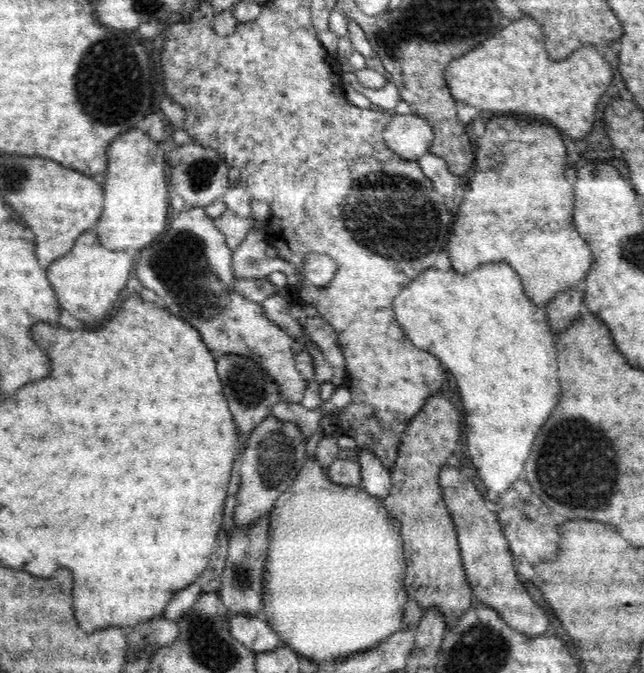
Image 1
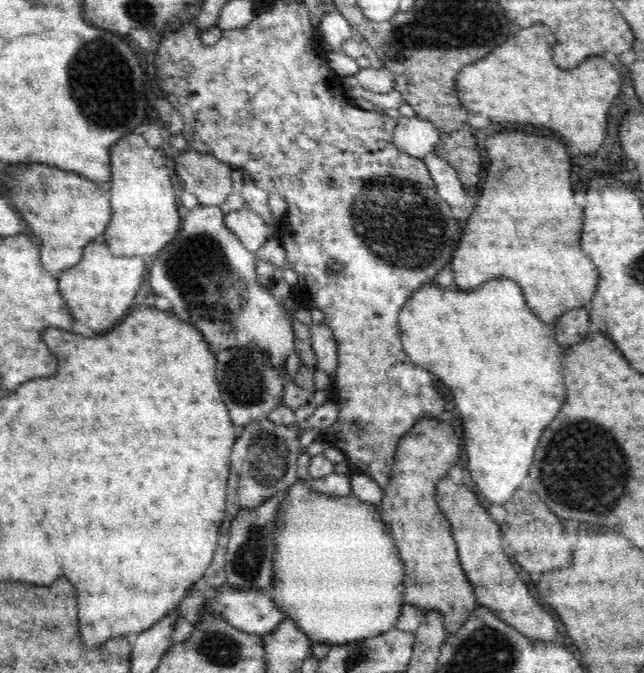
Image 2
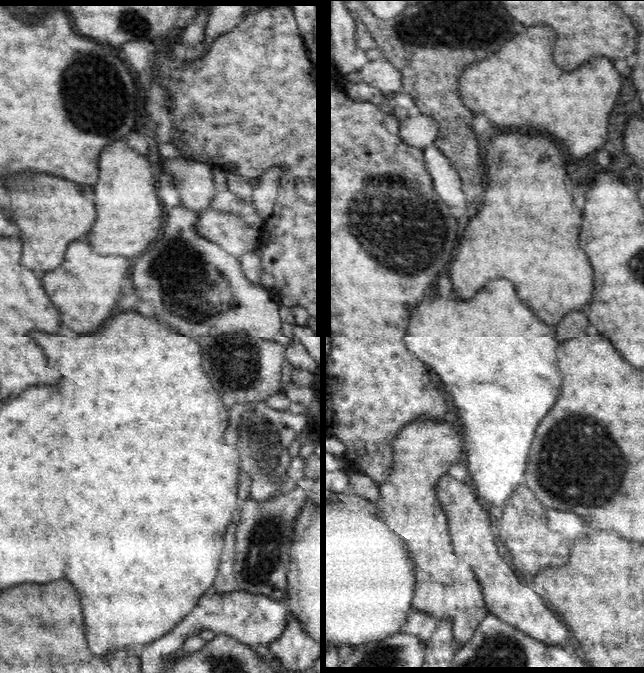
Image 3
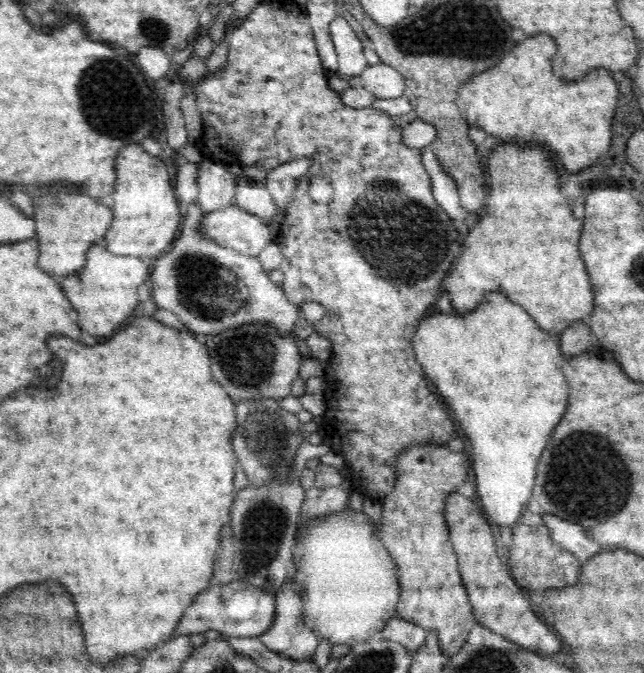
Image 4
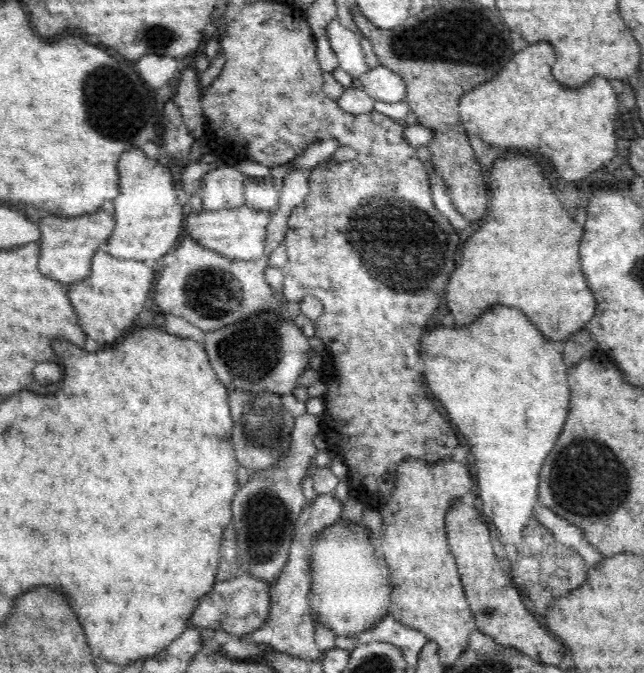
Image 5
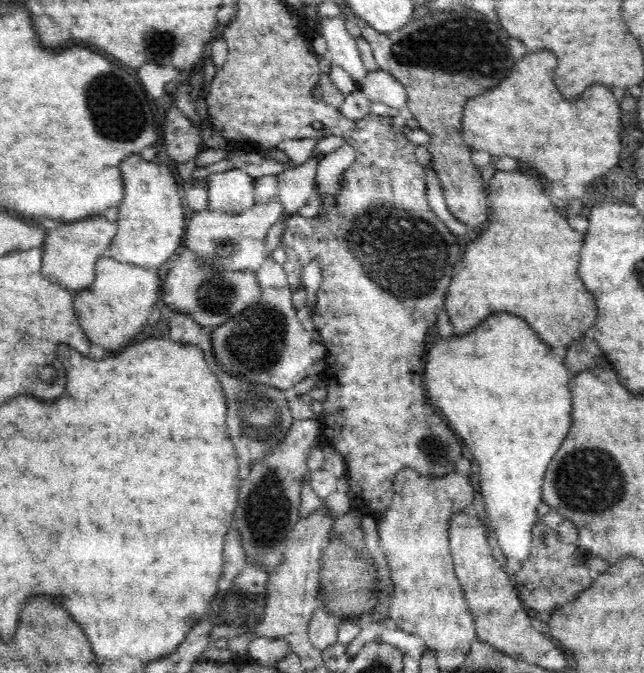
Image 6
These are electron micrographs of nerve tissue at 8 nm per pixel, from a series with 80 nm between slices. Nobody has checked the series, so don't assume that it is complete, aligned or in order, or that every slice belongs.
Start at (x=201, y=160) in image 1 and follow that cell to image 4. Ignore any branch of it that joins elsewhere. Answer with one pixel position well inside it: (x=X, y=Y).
(x=217, y=188)

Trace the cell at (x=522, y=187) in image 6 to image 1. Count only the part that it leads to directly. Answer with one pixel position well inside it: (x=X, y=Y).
(x=519, y=212)

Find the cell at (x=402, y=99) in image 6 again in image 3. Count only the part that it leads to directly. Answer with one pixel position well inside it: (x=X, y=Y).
(x=380, y=74)

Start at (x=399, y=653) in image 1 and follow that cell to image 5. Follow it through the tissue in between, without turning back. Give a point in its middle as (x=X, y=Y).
(x=372, y=668)

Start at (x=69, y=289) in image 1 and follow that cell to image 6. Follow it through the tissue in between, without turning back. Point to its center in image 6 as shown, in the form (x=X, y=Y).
(x=111, y=312)

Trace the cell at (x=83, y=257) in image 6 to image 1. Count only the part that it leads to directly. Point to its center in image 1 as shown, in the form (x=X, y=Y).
(x=58, y=205)

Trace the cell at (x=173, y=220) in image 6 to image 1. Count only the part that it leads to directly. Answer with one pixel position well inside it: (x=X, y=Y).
(x=136, y=203)

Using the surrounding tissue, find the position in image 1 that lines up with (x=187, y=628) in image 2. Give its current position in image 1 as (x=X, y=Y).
(x=182, y=635)

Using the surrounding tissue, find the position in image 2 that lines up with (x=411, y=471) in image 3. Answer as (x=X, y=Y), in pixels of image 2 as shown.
(x=412, y=481)

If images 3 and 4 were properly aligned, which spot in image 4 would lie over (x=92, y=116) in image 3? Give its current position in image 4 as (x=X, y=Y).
(x=106, y=114)

